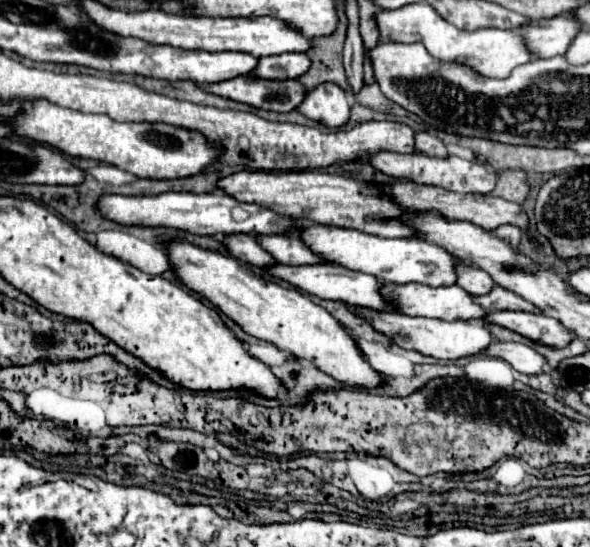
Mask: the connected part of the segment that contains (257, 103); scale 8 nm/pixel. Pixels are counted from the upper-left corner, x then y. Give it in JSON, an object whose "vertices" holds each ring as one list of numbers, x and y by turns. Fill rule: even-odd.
{"vertices":[[247,75,201,87,207,93,277,113,289,113,297,109,307,93,299,81,265,81]]}

